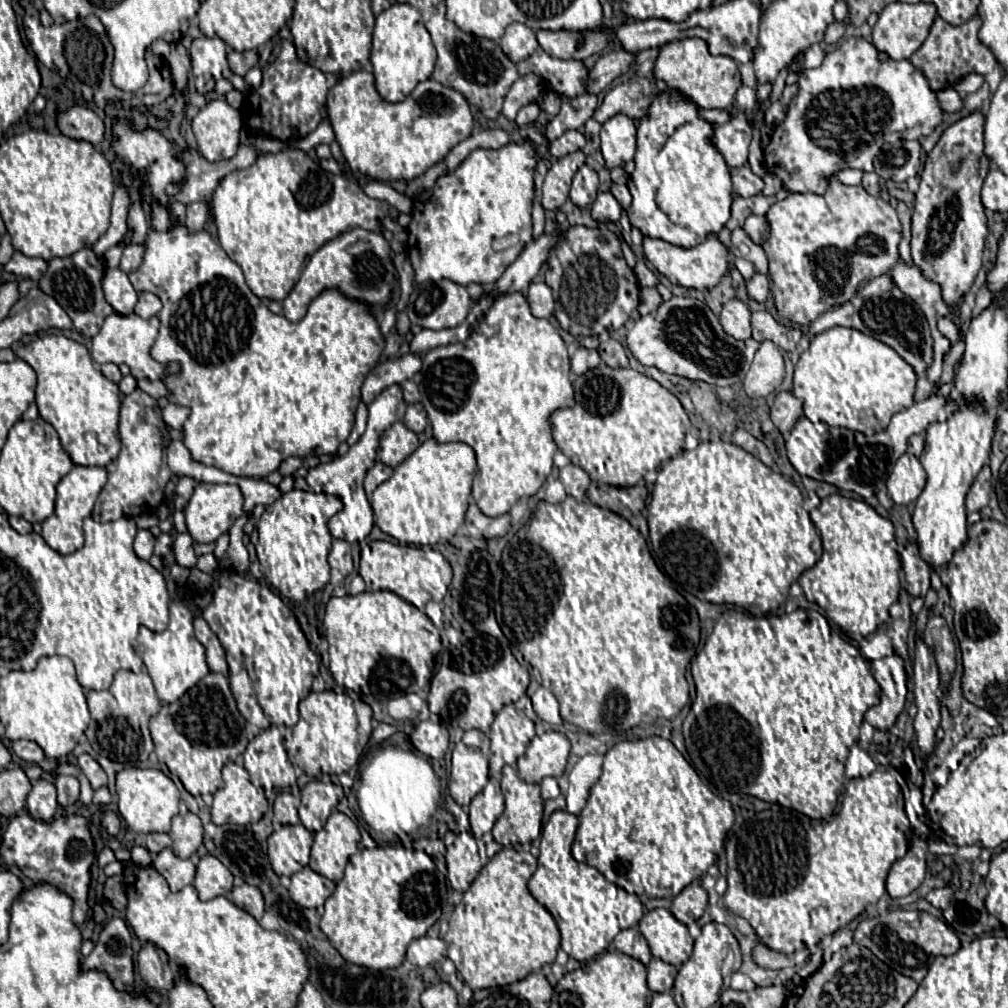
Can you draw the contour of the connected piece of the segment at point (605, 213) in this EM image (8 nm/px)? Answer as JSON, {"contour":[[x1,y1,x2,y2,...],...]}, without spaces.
{"contour":[[600,192,592,204,590,214,598,222,616,222,622,214,622,206,610,192]]}

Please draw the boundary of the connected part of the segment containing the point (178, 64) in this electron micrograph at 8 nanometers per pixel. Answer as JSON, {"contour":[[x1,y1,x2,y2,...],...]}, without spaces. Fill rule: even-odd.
{"contour":[[180,42,172,46,172,54,170,54,168,64,170,64,170,70,172,70,172,77,174,77,174,87,178,91,182,91,186,87,188,77,191,74,191,60,186,48]]}

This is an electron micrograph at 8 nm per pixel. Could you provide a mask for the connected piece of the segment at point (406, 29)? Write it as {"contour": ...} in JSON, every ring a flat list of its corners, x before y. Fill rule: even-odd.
{"contour":[[392,4,376,18,370,60,374,66,372,72,376,78,376,90,388,102,402,102,416,88,418,82,432,76,436,50,422,22,422,16,414,6]]}

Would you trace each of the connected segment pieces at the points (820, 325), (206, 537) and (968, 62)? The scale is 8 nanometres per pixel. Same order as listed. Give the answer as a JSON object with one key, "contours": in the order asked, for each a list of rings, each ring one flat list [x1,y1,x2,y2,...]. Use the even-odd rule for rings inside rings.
{"contours":[[[884,274,880,278,874,278,874,282,868,282,850,302,842,304,838,310,834,312,824,312,812,326,810,326,810,334,816,336,832,326,844,326,844,328,854,328,860,330,862,334,868,334,872,338,878,338,880,342,888,344,894,352,898,352,898,356,902,356,918,374,918,384,916,384,916,394,914,400,926,400,932,394,932,384,926,378,928,368,932,366,934,360,934,340,930,336,930,328,926,322,926,316,922,314,922,310,910,300,906,298,906,294,902,294,892,282,890,276]],[[200,482,194,488,194,494,192,494,188,506,184,508,186,526,188,526,190,536,196,542,218,540,222,534,226,534,230,530,234,520,244,514,242,506,244,506,244,498,242,498,242,492,236,484,206,484,206,482]],[[940,16,934,20,926,42,912,54,914,66,918,66,926,74,932,90,938,92,938,90,942,90,946,86,954,86,964,76,968,76,972,72,986,76,988,72,994,70,994,66,996,66,994,54,986,46,982,46,982,42,978,40,980,26,982,26,980,16,970,18,962,26,952,26,946,20,942,20]]]}

